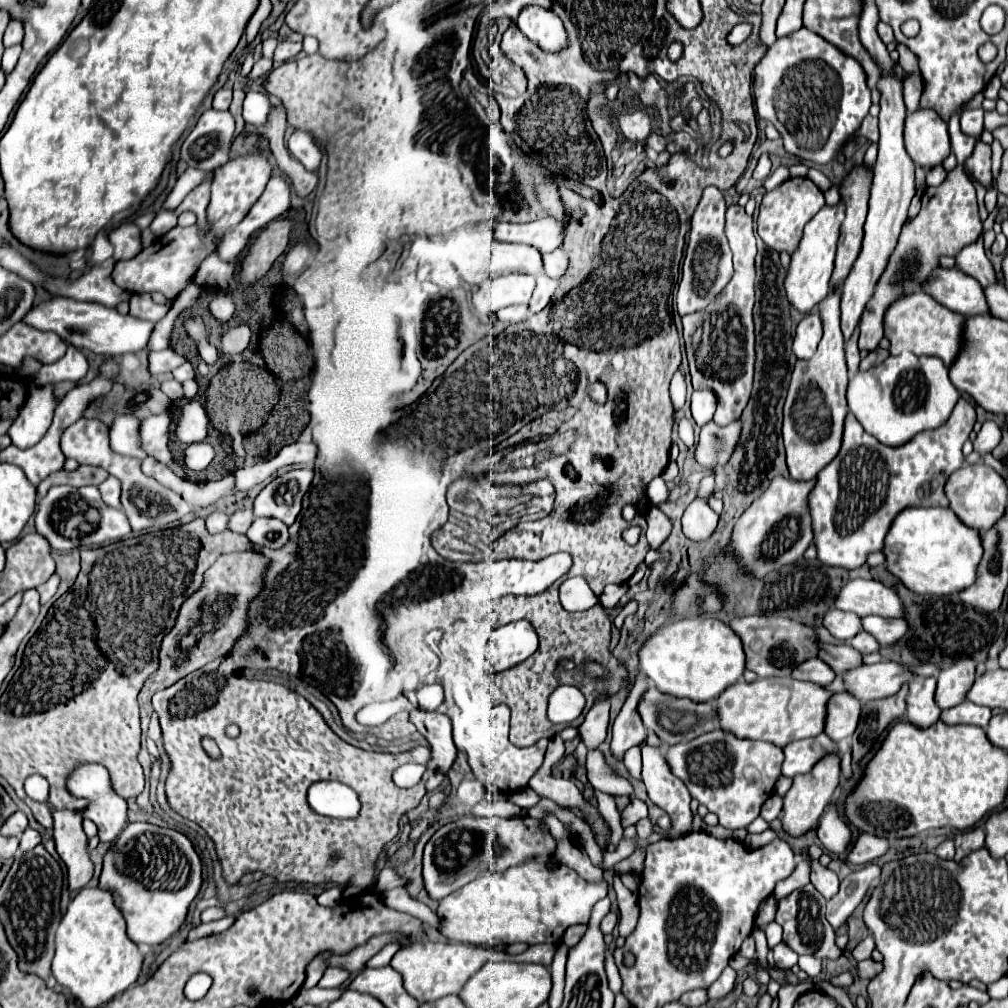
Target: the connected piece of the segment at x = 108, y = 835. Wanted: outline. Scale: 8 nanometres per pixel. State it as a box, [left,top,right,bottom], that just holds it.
[67,763,126,843]

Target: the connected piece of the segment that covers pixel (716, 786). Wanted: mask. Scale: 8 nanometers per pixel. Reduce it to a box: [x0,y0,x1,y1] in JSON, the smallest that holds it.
[666,729,784,831]

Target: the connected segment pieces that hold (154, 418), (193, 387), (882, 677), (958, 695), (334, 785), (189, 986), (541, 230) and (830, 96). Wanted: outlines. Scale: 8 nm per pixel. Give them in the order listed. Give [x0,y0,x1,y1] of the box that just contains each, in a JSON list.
[[140,413,185,478],[180,363,198,399],[840,663,912,701],[936,659,976,709],[308,781,360,819],[184,973,212,999],[494,217,564,253],[752,27,872,165]]

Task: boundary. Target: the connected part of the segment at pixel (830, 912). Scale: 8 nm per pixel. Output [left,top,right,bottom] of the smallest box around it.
[826,863,880,929]

